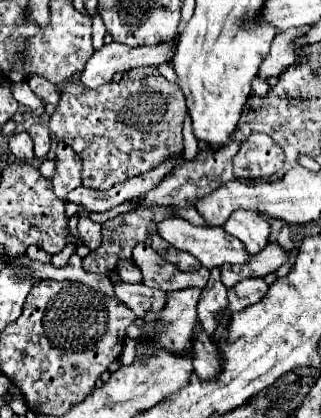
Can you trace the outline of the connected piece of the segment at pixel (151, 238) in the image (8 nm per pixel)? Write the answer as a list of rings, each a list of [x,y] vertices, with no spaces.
[[[156,206],[156,208],[138,208],[138,210],[132,210],[128,214],[124,214],[124,222],[122,222],[122,214],[118,214],[116,218],[112,220],[106,220],[102,224],[102,244],[100,248],[96,248],[94,252],[90,252],[84,260],[82,260],[82,268],[86,272],[98,272],[98,274],[110,274],[116,270],[116,264],[120,260],[132,260],[132,248],[138,244],[138,242],[144,242],[148,244],[150,248],[156,248],[156,252],[160,252],[160,256],[164,256],[164,260],[168,260],[170,264],[176,264],[176,268],[180,268],[182,272],[194,272],[196,268],[200,268],[200,262],[190,256],[188,252],[180,252],[176,248],[172,248],[168,242],[162,240],[162,236],[156,232],[156,224],[164,218],[172,218],[176,216],[174,214],[174,208],[172,206]]]

